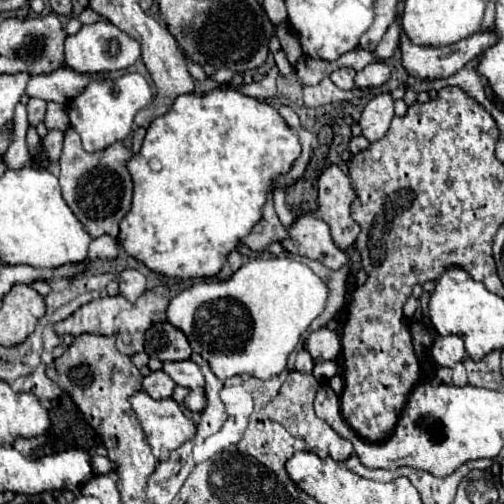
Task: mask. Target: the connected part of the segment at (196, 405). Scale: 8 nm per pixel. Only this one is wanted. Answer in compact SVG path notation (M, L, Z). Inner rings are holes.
M192 390L192 392L184 398L182 406L184 406L186 410L190 410L190 412L202 412L204 406L206 406L206 396L204 396L204 392L202 392L202 390Z

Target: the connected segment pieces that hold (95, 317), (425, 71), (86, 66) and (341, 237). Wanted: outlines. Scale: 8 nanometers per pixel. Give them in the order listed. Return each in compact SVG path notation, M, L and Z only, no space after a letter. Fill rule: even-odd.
M156 286L154 290L144 292L136 302L126 300L124 296L104 296L98 300L92 300L84 306L80 306L72 316L68 316L62 322L54 324L54 332L58 336L64 334L72 334L72 336L80 336L80 334L104 334L104 336L118 336L128 332L132 336L132 342L126 344L126 354L134 354L134 352L142 352L144 348L144 336L146 332L152 328L152 324L156 322L166 322L166 304L170 300L170 290L168 286Z
M494 28L488 30L480 30L456 44L444 46L444 48L426 48L426 46L416 46L408 40L408 36L402 32L400 34L400 50L402 50L402 64L408 70L410 76L420 76L420 78L448 78L452 74L456 74L458 70L462 70L462 66L466 66L470 60L480 58L488 48L492 48L498 42L498 34L494 32Z
M100 20L90 26L82 26L82 30L74 36L66 38L64 48L64 66L72 68L74 72L82 74L96 74L96 72L114 72L132 66L140 58L140 44L130 40L128 34L118 30L114 24Z
M336 164L326 168L318 178L318 214L330 226L334 244L342 250L348 250L360 232L350 216L352 200L354 190L348 176Z

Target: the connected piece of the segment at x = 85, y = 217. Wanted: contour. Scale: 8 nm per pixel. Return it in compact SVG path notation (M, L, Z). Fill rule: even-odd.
M72 128L66 130L64 150L60 156L60 188L66 204L92 238L100 238L102 234L118 238L120 234L120 222L132 208L134 184L126 168L130 158L132 152L122 142L90 154L82 148L78 132Z

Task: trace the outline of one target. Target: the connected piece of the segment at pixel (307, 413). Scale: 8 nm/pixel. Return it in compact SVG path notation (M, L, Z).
M296 370L290 372L286 382L282 384L278 396L266 406L266 416L270 420L282 424L292 436L302 438L306 442L308 450L312 450L320 458L330 456L330 458L334 458L338 462L344 462L344 460L350 458L354 448L346 438L338 436L322 418L316 416L316 412L314 412L314 396L316 396L318 388L320 388L320 382L312 374L302 374L302 372L296 372Z

